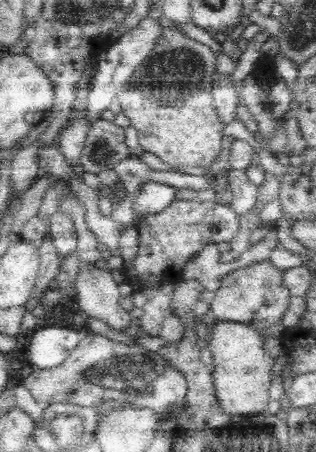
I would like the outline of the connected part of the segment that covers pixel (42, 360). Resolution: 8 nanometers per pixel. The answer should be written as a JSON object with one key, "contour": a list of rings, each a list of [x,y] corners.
{"contour":[[[47,326],[31,332],[27,335],[27,361],[37,369],[62,364],[86,333],[64,326]]]}

